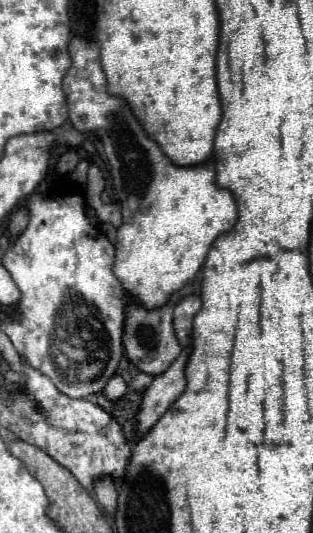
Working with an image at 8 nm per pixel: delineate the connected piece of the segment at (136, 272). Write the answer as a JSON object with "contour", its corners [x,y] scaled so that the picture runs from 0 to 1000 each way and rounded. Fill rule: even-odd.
{"contour":[[[240,69],[220,81],[220,99],[233,118],[201,148],[201,171],[214,178],[214,197],[220,197],[220,223],[240,235],[240,242],[297,246],[323,257],[335,291],[355,310],[367,366],[387,377],[393,422],[374,430],[361,512],[387,527],[412,561],[425,561],[470,583],[489,583],[502,576],[534,572],[553,550],[578,546],[591,535],[604,535],[623,523],[687,448],[751,426],[757,385],[732,358],[700,355],[687,347],[681,306],[649,306],[623,313],[553,310],[514,287],[508,272],[463,253],[444,227],[419,212],[412,197],[393,186],[355,182],[335,171],[335,137],[323,129],[316,88],[304,77],[272,77]]]}

